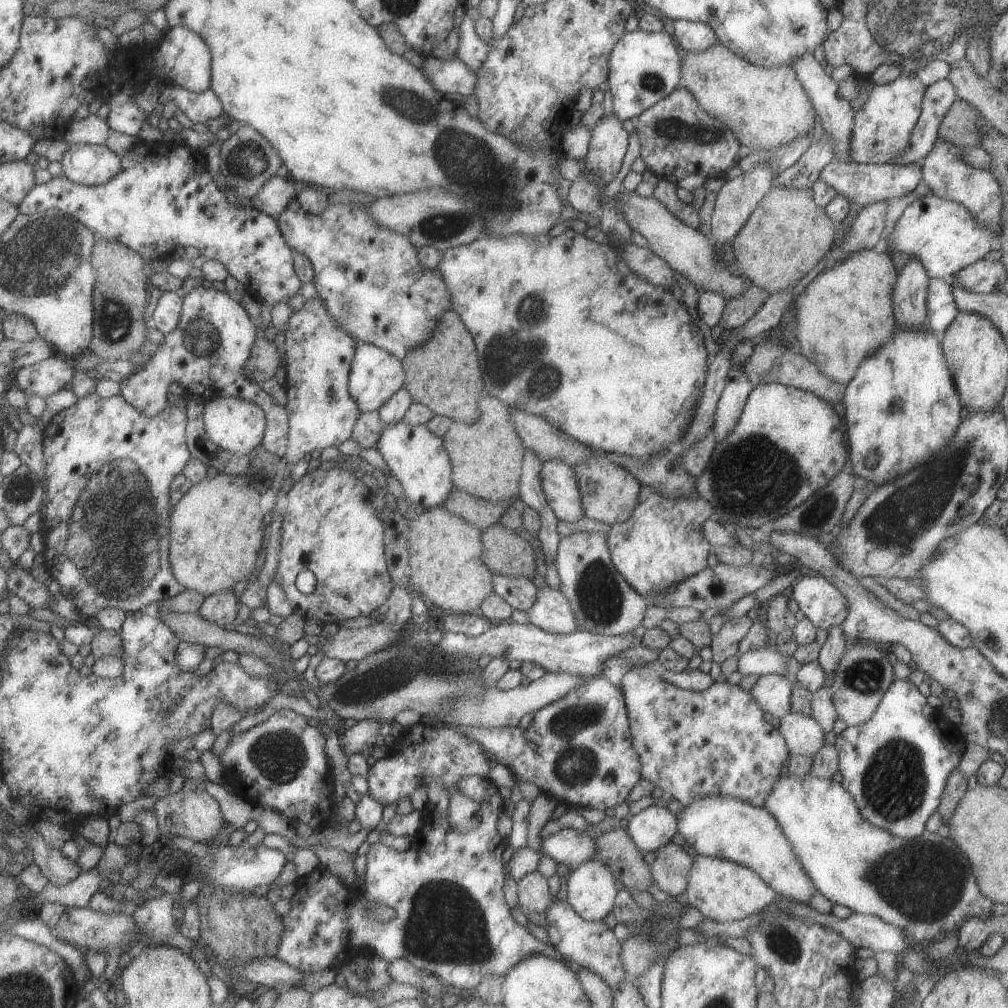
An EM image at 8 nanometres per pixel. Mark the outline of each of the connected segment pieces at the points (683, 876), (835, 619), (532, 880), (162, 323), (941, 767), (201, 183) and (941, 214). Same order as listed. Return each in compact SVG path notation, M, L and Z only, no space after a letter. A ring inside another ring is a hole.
M670 841L653 852L655 860L649 865L652 882L671 897L680 899L686 888L691 858L677 841Z
M804 572L790 586L788 595L816 629L827 630L845 621L845 598L821 576Z
M541 872L527 874L523 879L516 881L519 905L525 910L545 913L556 899L547 886L547 877Z
M165 291L151 317L151 325L165 336L173 333L181 323L183 298L177 291Z
M908 679L893 680L881 701L877 704L877 709L869 720L861 725L852 725L845 728L843 732L836 735L834 748L838 755L838 772L841 776L841 787L853 798L854 806L857 808L859 815L869 822L874 828L889 832L892 836L905 839L916 838L925 831L925 823L940 804L942 789L945 787L948 775L958 766L964 752L964 737L957 730L957 725L953 725L942 715L940 710L934 710L927 705L926 698L919 694L917 686L914 686Z
M165 139L161 145L152 145L151 143L139 140L138 144L123 158L122 166L123 169L121 172L119 172L115 178L105 185L81 185L68 180L64 175L61 177L55 177L46 184L37 185L36 188L33 188L32 192L29 192L29 195L25 198L25 201L18 206L20 214L31 215L43 213L49 211L50 209L61 210L62 212L75 216L90 230L93 230L95 236L97 237L96 241L104 239L107 241L116 241L125 244L126 246L133 248L136 252L139 252L141 257L145 258L145 260L153 260L155 258L161 259L161 257L169 254L169 252L172 252L174 248L177 249L179 246L185 246L186 248L189 248L190 246L194 247L199 250L200 255L207 257L207 259L219 261L225 265L228 273L245 285L250 294L256 296L261 301L267 302L271 306L281 301L287 303L293 294L299 293L303 282L300 280L300 276L296 272L296 265L294 264L294 249L286 241L278 220L267 215L265 212L260 212L259 210L254 209L251 206L241 207L237 203L229 202L229 200L227 200L227 194L225 194L225 192L217 186L215 178L211 176L211 172L209 171L213 167L208 163L208 159L206 159L204 152L193 150L188 146L183 146L183 144L175 144L174 141L169 139Z
M930 192L922 198L917 198L905 208L888 241L888 247L899 251L908 258L912 257L919 260L928 278L936 277L941 279L952 278L959 270L970 266L977 260L983 259L989 251L999 250L1000 244L1001 241L998 238L998 234L975 221L969 210L966 210L961 204L938 198Z

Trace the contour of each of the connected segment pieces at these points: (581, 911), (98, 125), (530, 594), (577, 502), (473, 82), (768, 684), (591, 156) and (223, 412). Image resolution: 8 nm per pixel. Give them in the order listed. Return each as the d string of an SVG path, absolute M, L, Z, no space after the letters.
M589 860L585 862L580 868L574 869L568 880L568 902L573 906L573 909L585 920L585 921L601 921L603 916L607 916L611 912L611 908L615 906L615 878L612 876L611 870L608 866L595 860Z
M88 114L82 120L71 118L67 124L64 134L65 140L72 146L78 143L88 143L89 145L106 145L111 126L108 120L99 118L97 114Z
M493 574L494 593L503 597L513 609L527 612L536 604L538 589L533 580L522 575Z
M560 459L544 460L542 486L555 515L566 522L584 517L584 502L576 471Z
M441 57L424 58L419 67L432 80L442 94L458 93L462 96L475 94L478 76L463 60L454 57L444 60Z
M759 676L748 692L763 713L781 719L790 710L791 686L783 676Z
M612 113L602 118L589 130L588 152L585 168L602 177L607 183L621 167L621 158L627 150L627 132L621 128L622 122Z
M218 397L205 402L205 406L206 430L217 446L241 457L252 454L257 448L263 446L268 418L260 405L242 400L240 397Z

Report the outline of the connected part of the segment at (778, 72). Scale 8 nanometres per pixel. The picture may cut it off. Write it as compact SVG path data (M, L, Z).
M719 42L706 50L689 52L685 54L685 58L681 58L679 87L696 101L703 113L721 122L740 146L749 149L775 149L789 143L798 135L812 132L817 115L790 66L759 67L750 64L747 60L735 56Z

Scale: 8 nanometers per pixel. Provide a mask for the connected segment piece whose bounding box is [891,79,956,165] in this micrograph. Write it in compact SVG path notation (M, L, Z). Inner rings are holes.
M942 79L925 87L920 105L920 116L911 132L906 152L891 163L909 165L925 157L937 140L939 124L956 100L955 88Z

